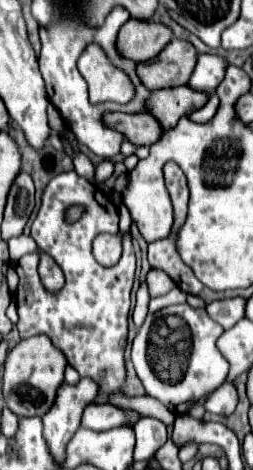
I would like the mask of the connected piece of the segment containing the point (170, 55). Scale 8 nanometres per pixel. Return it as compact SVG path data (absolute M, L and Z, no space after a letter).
M174 38L154 60L138 64L138 76L150 90L182 86L188 84L196 60L196 48L186 40Z

